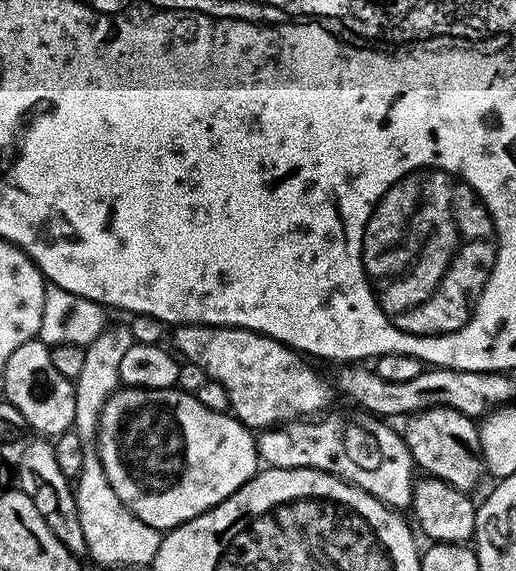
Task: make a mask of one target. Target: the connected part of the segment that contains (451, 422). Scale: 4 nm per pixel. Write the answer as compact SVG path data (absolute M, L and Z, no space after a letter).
M444 408L424 409L421 413L412 414L405 423L403 436L413 456L414 466L422 474L451 483L451 487L473 491L481 476L487 473L487 462L481 458L478 422L459 411Z

